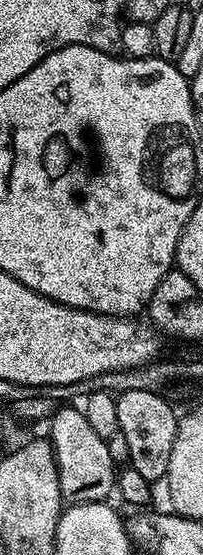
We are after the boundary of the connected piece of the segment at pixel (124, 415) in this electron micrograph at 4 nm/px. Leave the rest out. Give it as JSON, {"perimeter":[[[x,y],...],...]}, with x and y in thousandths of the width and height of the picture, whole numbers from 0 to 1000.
{"perimeter":[[[606,703],[576,712],[571,750],[581,775],[631,793],[631,838],[670,843],[709,865],[744,872],[803,867],[847,829],[847,800],[867,800],[882,748],[833,732],[823,719],[724,703]]]}

